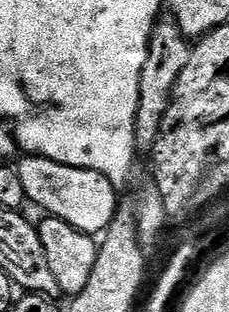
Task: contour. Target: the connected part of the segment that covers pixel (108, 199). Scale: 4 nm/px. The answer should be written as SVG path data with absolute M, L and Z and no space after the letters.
M34 155L20 156L17 168L21 175L21 184L25 187L28 202L49 217L56 217L69 227L82 233L92 235L106 234L113 223L116 213L121 208L120 190L105 175L97 171L89 171L81 167L69 167L65 163L53 163L53 159L45 159Z

